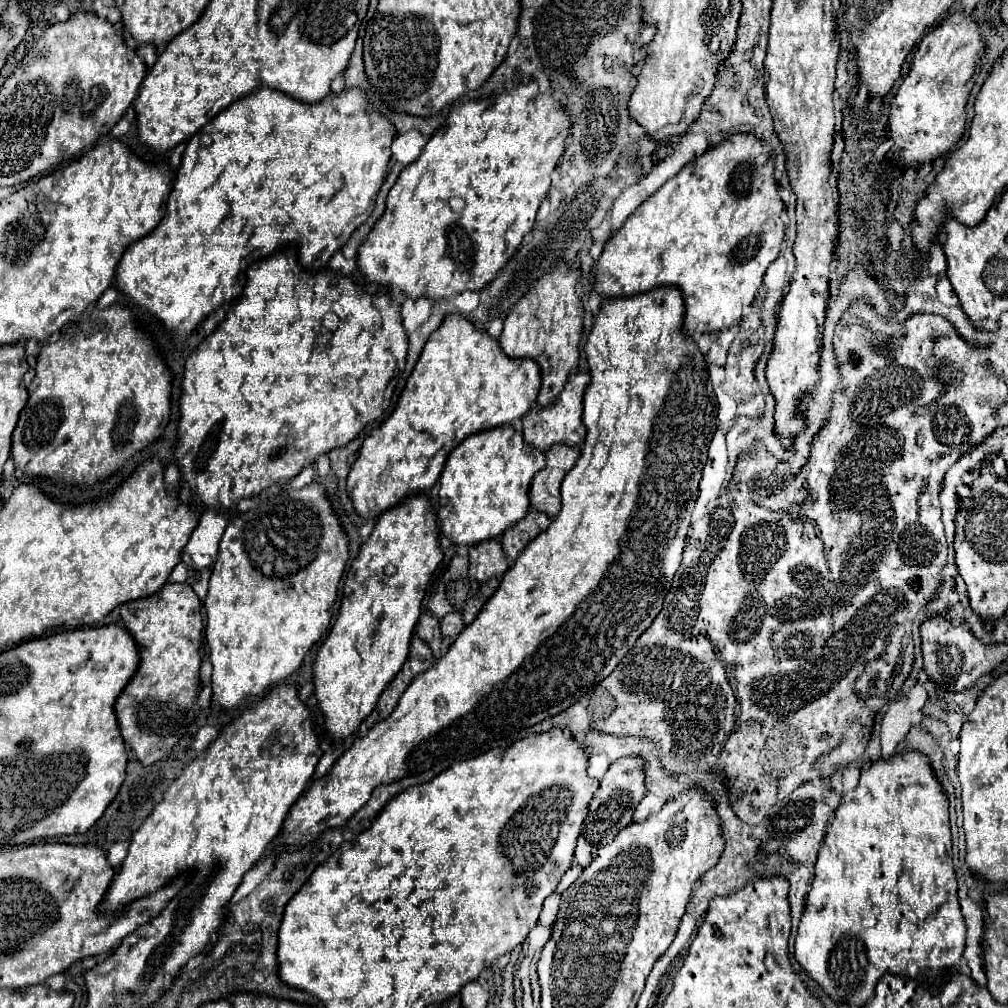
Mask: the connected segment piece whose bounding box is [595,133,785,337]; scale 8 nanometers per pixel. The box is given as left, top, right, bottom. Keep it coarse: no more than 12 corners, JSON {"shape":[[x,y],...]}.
{"shape":[[753,133],[695,157],[607,241],[595,289],[683,291],[685,333],[741,321],[779,257]]}

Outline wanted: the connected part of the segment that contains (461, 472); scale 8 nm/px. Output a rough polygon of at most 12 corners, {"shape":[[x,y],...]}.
{"shape":[[513,425],[451,451],[441,533],[501,537],[529,511],[545,453]]}

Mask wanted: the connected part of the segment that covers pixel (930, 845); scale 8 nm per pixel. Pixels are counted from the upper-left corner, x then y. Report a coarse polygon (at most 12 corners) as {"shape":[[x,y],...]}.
{"shape":[[923,751],[861,771],[795,959],[861,1007],[953,969],[949,799]]}

